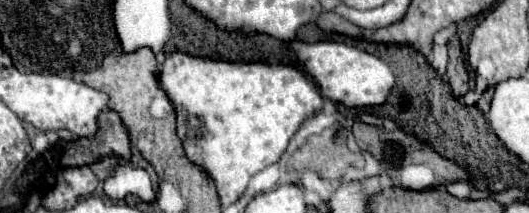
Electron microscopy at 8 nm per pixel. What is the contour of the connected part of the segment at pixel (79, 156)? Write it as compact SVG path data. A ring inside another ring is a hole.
M105 111L99 115L99 131L93 139L77 139L67 145L61 159L63 167L83 167L101 161L103 157L117 155L131 161L129 133L115 111Z

